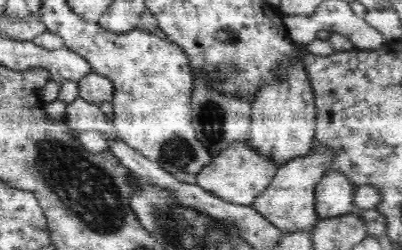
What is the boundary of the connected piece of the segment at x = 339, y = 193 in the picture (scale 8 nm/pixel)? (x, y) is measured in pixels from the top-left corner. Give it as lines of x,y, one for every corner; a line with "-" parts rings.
330,171
314,189
316,213
319,219
328,219
350,213
354,209
356,187
346,175

